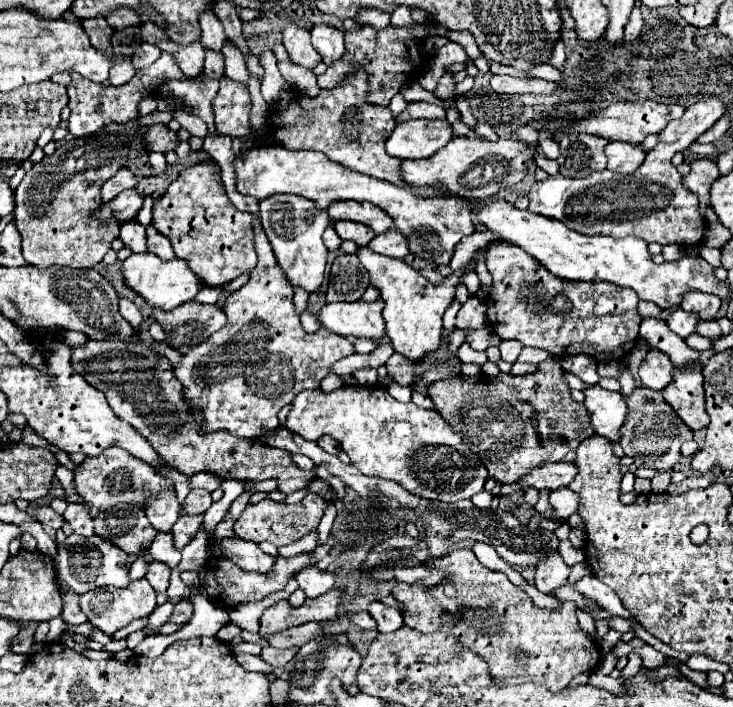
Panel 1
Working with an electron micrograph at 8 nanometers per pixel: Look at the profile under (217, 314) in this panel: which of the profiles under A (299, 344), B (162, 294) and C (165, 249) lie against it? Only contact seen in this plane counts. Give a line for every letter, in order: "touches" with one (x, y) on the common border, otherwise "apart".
A: touches (216, 331)
B: touches (172, 309)
C: apart

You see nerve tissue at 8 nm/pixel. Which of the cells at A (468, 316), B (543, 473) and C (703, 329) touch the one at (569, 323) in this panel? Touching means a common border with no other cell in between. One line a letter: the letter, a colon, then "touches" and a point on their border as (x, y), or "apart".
A: touches (485, 313)
B: apart
C: apart

